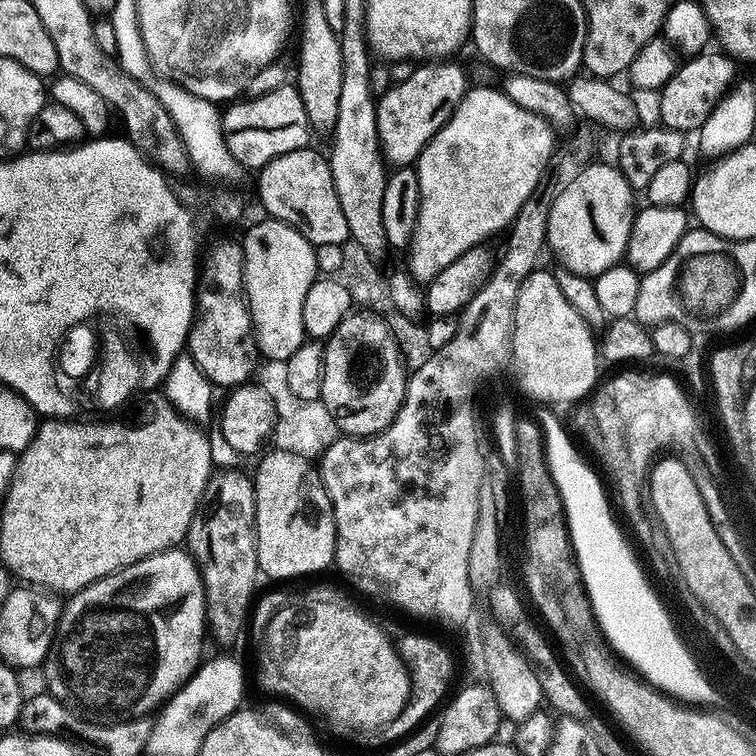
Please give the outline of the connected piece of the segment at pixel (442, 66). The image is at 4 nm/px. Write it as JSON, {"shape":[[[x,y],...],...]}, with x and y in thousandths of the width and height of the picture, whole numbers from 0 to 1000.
{"shape":[[[582,77],[575,82],[561,82],[554,90],[546,89],[545,106],[534,111],[525,104],[511,120],[497,132],[497,179],[503,187],[507,205],[515,213],[519,212],[524,220],[540,220],[550,214],[557,198],[563,194],[570,183],[598,153],[598,148],[607,139],[614,128],[622,108],[614,102],[614,95],[603,85],[597,85],[598,79]]]}

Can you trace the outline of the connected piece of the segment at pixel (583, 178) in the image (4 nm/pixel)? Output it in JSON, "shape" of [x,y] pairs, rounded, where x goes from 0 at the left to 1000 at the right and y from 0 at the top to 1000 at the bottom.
{"shape":[[[784,214],[772,222],[759,241],[741,250],[728,278],[722,323],[735,332],[741,343],[737,345],[779,368],[790,368],[804,354],[819,351],[827,343],[836,303],[836,259],[837,250],[831,247],[819,221]]]}

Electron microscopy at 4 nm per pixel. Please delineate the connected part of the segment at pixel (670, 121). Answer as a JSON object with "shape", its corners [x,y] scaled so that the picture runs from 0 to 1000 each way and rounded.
{"shape":[[[933,66],[898,86],[894,97],[872,118],[873,127],[873,159],[872,163],[880,169],[890,169],[894,175],[906,177],[913,172],[925,171],[933,156],[942,148],[942,142],[948,136],[952,127],[960,122],[968,107],[971,90],[970,75],[956,67]]]}

